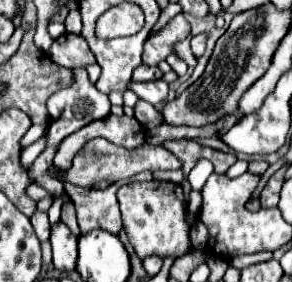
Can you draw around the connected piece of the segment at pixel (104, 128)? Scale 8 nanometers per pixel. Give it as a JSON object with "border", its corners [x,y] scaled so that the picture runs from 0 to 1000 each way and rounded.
{"border":[[[373,404],[346,426],[325,426],[298,440],[291,454],[250,468],[250,482],[229,482],[216,518],[236,518],[250,539],[271,539],[271,525],[298,504],[298,489],[366,489],[373,504],[401,518],[428,518],[442,532],[476,525],[497,511],[497,454],[476,440],[469,418],[442,411],[394,411]]]}

